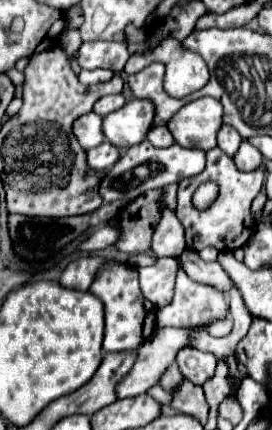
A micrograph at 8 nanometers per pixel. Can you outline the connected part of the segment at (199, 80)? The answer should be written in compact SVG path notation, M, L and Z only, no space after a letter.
M165 40L155 52L151 52L151 56L131 56L125 64L125 74L131 76L155 60L163 62L167 68L165 92L169 96L189 96L209 82L209 68L205 60L197 52L183 48L177 40Z

